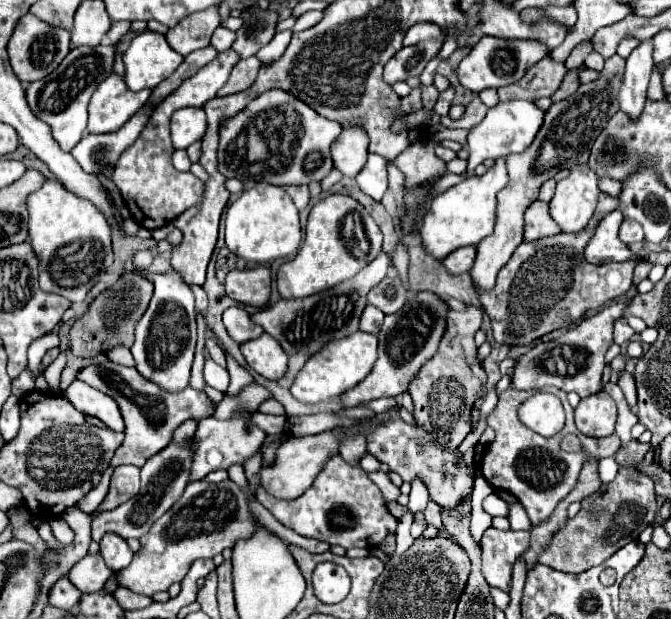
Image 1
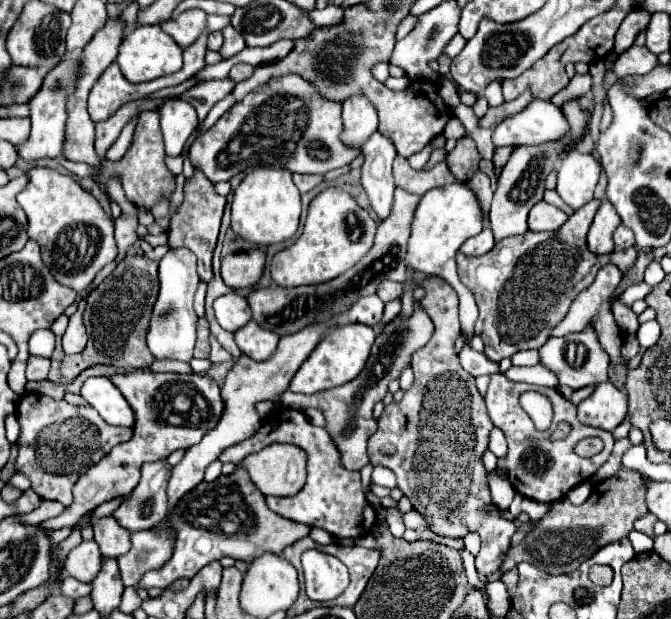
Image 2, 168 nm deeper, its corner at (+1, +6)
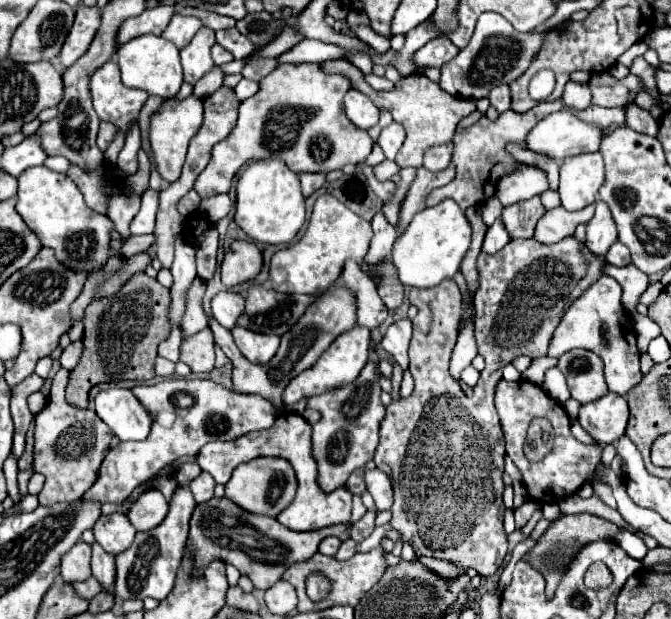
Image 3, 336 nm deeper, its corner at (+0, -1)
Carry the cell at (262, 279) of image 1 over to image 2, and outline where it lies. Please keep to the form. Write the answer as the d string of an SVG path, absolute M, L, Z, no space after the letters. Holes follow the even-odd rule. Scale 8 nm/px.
M251 249L243 253L231 253L221 261L221 277L227 287L243 289L255 287L265 267L265 253L261 249Z

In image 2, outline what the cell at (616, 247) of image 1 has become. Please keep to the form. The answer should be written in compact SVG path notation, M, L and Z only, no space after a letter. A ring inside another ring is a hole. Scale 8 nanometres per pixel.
M601 199L601 205L599 205L599 209L595 213L595 219L593 219L589 235L587 235L589 249L595 255L611 253L615 249L613 231L619 227L619 223L621 223L621 219L617 217L613 205L609 205L609 201Z

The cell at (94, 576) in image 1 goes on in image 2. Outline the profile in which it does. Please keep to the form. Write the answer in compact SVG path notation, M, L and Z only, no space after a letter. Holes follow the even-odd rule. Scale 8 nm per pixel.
M81 541L75 549L69 551L65 559L65 571L83 583L91 583L97 569L101 569L99 563L101 563L99 545L95 541Z

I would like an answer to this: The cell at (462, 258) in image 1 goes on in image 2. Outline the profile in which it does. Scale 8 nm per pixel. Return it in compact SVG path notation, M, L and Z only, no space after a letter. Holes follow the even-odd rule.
M487 225L487 227L483 227L483 231L481 231L479 235L471 237L471 239L467 239L467 241L463 243L461 253L465 253L465 255L485 255L487 251L493 249L493 245L495 245L495 241L493 241L493 231L491 231L491 227Z

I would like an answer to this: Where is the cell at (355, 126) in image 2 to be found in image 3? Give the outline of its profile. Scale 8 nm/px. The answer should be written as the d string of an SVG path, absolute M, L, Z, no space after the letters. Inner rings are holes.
M358 90L346 92L344 110L346 110L346 116L350 118L350 122L362 130L372 128L374 124L378 124L378 118L380 118L380 110L370 102L368 96L364 96Z

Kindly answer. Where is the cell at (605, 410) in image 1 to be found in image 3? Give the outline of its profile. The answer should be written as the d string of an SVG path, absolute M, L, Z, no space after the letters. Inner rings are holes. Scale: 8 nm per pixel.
M608 392L606 396L582 406L578 422L598 444L612 444L626 430L628 402L626 398Z

